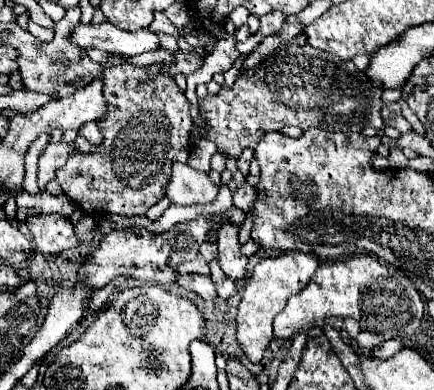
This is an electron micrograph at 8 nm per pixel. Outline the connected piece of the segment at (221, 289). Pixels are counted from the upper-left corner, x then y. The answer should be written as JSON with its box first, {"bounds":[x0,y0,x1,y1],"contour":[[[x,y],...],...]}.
{"bounds":[210,259,236,299],"contour":[[[214,259],[214,261],[210,261],[210,271],[212,271],[212,281],[214,281],[214,285],[216,285],[216,293],[218,293],[218,297],[220,299],[230,299],[234,293],[236,293],[236,285],[234,285],[234,281],[230,281],[224,273],[222,273],[222,269],[220,269],[220,265],[218,265],[218,261]]]}

